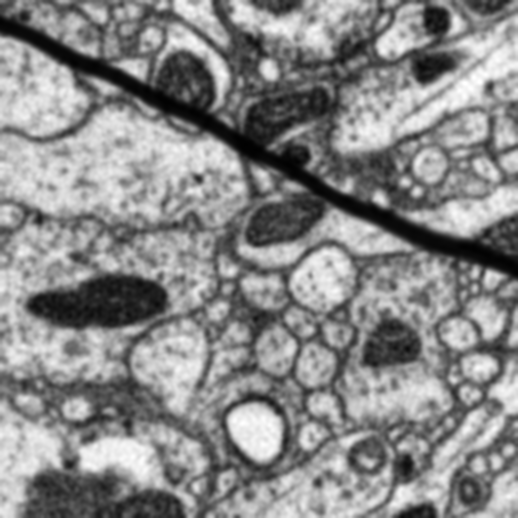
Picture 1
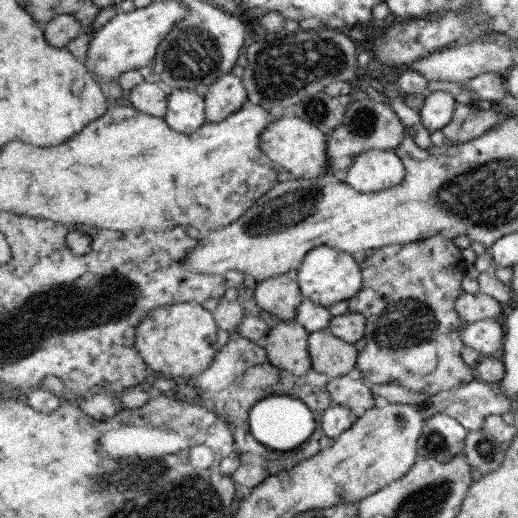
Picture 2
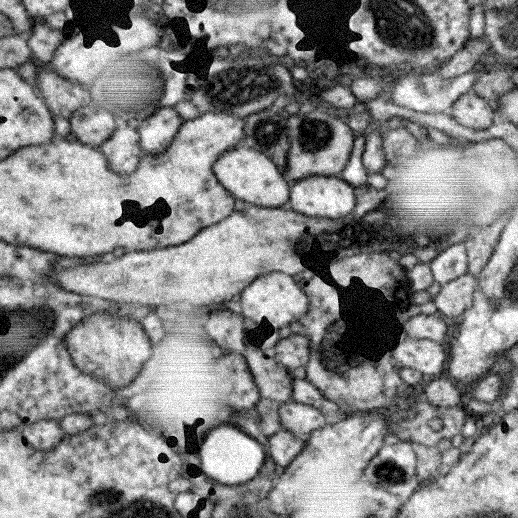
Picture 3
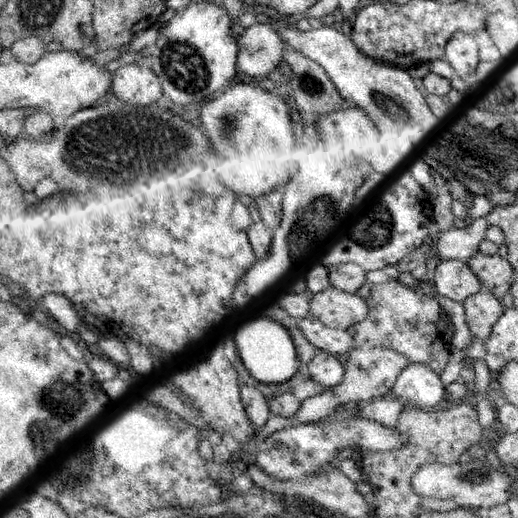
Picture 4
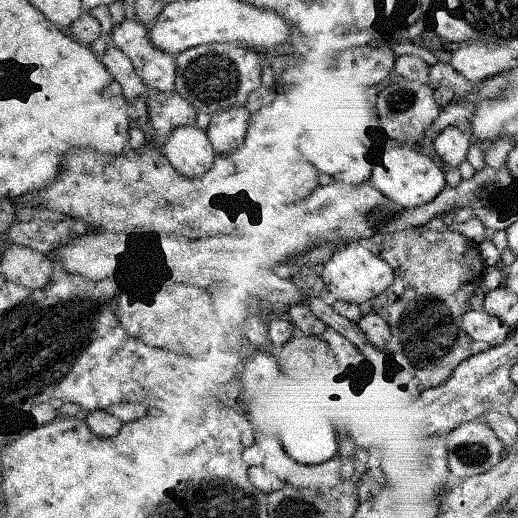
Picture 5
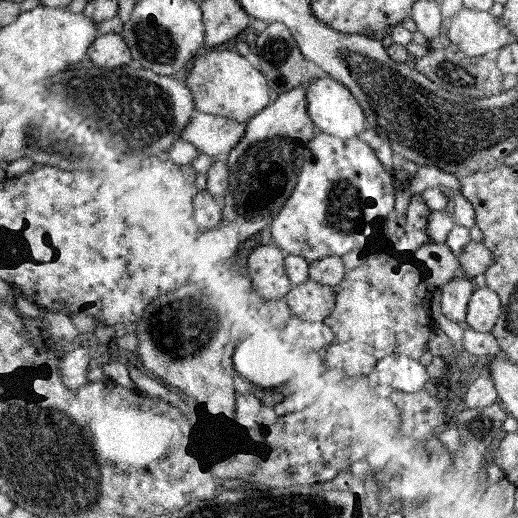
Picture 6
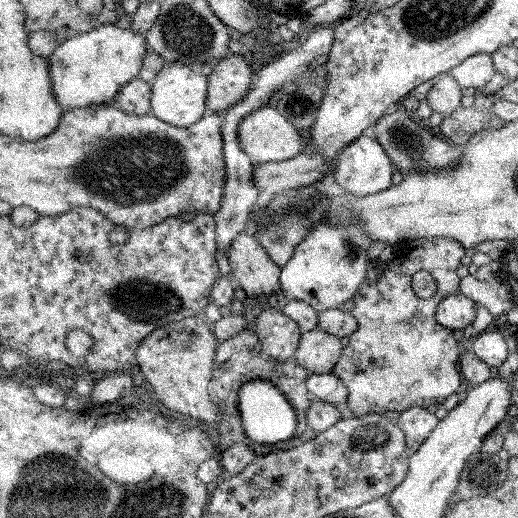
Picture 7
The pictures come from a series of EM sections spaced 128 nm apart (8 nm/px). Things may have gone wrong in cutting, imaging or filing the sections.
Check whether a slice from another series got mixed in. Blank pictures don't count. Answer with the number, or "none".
none

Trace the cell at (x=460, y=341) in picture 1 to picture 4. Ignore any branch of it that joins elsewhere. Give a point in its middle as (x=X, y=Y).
(x=454, y=280)

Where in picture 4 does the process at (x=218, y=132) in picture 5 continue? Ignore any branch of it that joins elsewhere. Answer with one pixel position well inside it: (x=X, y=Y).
(x=260, y=49)

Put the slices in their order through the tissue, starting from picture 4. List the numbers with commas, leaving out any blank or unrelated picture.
4, 6, 7, 1, 2, 3, 5

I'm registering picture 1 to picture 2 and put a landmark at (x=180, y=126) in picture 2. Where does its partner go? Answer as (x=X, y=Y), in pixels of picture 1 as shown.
(x=181, y=127)

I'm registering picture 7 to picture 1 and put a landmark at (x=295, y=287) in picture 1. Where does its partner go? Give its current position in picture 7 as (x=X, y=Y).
(x=292, y=283)

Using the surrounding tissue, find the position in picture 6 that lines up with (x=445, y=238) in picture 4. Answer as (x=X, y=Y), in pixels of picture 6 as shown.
(x=418, y=220)

